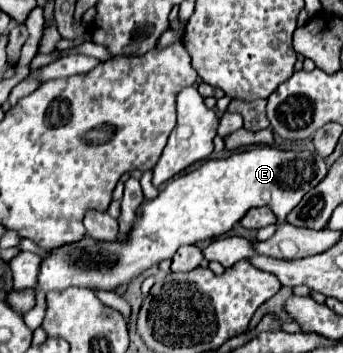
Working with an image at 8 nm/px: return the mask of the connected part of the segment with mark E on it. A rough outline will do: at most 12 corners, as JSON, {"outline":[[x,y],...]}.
{"outline":[[309,150],[207,160],[141,204],[123,240],[53,248],[37,304],[75,288],[121,294],[181,246],[249,208],[277,222],[325,178]]}

